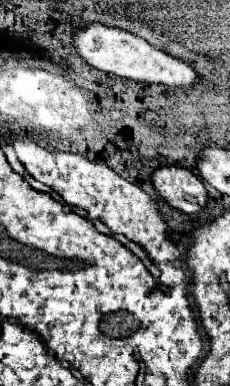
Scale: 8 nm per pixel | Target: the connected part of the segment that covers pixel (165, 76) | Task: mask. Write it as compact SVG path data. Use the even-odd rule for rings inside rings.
M89 24L81 30L75 30L71 40L73 40L73 48L77 50L77 54L89 66L93 66L97 70L103 70L103 72L109 72L109 74L115 74L115 76L121 76L121 78L131 78L131 80L137 80L137 82L165 84L169 88L193 86L193 82L197 82L197 74L189 64L153 48L143 38L133 36L133 34L129 34L121 28L111 28L111 26L105 26L105 24Z

